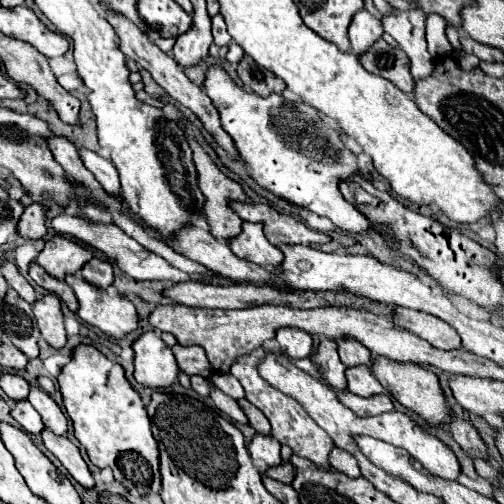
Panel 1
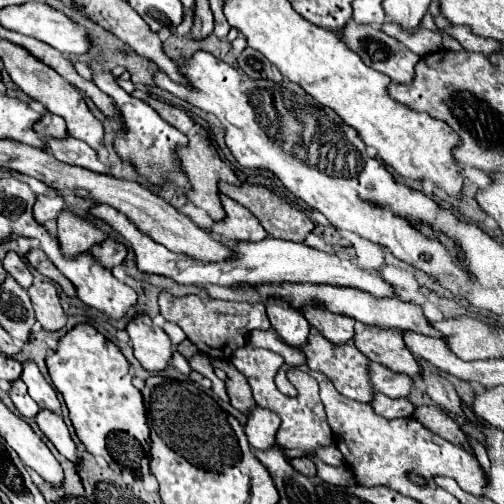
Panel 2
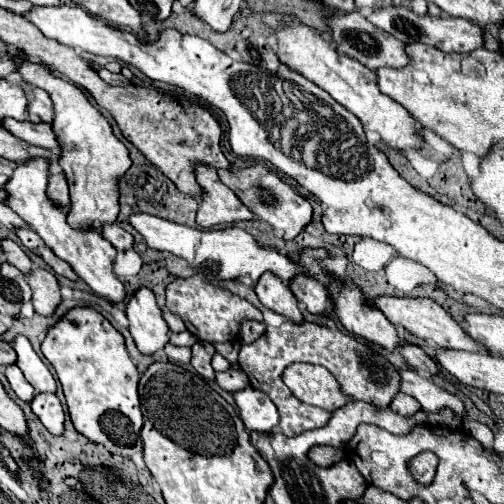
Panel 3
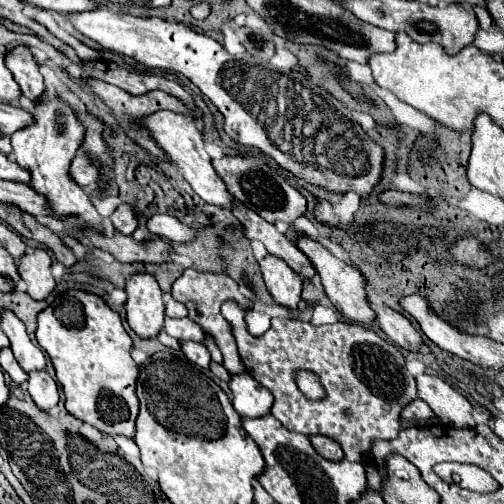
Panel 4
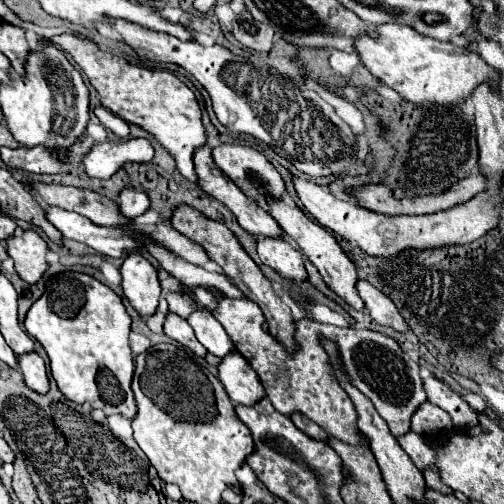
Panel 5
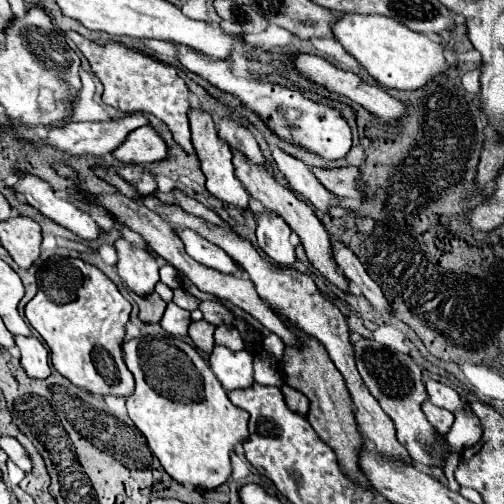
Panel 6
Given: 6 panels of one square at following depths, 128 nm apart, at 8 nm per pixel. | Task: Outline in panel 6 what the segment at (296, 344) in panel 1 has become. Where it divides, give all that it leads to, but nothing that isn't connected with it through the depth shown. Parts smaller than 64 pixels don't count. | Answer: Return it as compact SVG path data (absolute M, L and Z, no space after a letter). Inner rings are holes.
M272 214L272 218L258 216L256 228L258 248L278 266L292 266L296 262L296 248L290 244L290 228Z

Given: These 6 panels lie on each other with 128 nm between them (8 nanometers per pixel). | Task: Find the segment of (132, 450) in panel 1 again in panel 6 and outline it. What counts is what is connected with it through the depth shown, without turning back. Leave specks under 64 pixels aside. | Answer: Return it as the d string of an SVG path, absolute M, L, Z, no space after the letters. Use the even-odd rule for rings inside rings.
M50 258L38 270L38 294L26 304L24 314L46 342L56 372L90 394L126 396L134 392L122 352L130 308L130 302L96 266L80 258Z

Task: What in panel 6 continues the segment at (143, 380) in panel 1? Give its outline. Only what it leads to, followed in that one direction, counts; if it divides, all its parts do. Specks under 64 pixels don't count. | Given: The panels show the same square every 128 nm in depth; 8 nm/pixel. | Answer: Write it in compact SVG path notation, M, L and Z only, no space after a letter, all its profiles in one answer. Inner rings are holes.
M120 238L116 242L116 250L118 250L118 276L122 278L122 282L138 296L146 298L154 292L156 284L158 284L158 262L154 256L146 254L140 248L134 248L128 240Z

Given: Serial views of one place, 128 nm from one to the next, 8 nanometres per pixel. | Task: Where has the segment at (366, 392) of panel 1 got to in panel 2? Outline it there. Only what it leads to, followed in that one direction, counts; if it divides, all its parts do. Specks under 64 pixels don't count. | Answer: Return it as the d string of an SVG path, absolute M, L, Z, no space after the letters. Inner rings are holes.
M378 362L368 364L368 380L370 380L374 392L386 394L390 398L408 396L412 390L412 384L414 384L412 380L408 380L408 376L396 376L394 372L388 372Z

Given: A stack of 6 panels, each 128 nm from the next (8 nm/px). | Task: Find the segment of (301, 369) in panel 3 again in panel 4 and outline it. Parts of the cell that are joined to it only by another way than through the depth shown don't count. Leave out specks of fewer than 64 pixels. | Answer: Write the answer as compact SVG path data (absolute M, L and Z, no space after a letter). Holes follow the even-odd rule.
M300 370L294 374L294 382L298 386L298 390L312 402L316 400L324 400L326 392L324 392L324 386L320 382L320 376L316 372L310 372L310 370Z

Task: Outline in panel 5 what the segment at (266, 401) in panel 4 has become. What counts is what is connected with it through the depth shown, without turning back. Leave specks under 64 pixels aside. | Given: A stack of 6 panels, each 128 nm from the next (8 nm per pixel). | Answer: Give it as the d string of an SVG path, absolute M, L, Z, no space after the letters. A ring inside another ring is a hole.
M226 354L218 368L218 378L224 384L230 400L234 404L252 406L266 398L260 378L252 366L240 354Z

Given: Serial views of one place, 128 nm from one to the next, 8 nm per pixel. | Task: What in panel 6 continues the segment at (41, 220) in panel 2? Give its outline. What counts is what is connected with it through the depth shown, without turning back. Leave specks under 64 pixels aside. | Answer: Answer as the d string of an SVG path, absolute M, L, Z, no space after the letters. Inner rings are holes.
M142 126L128 134L128 138L110 152L120 164L150 164L166 158L164 140L148 126Z

